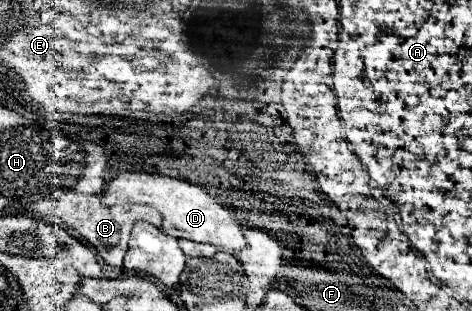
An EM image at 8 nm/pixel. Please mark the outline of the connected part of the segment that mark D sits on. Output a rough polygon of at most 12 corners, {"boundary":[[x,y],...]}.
{"boundary":[[132,171],[106,181],[106,205],[162,215],[170,237],[236,253],[234,209],[198,185]]}

